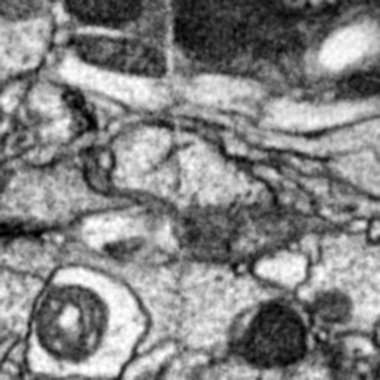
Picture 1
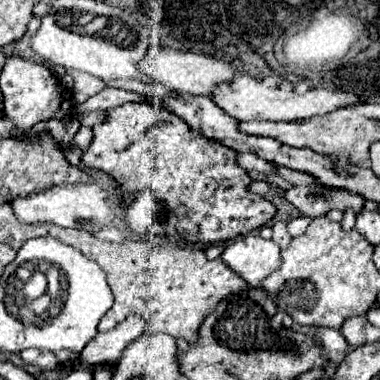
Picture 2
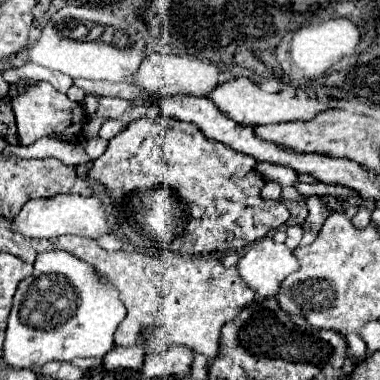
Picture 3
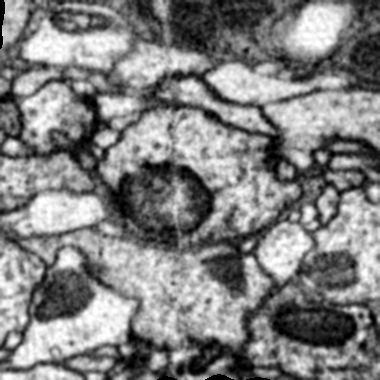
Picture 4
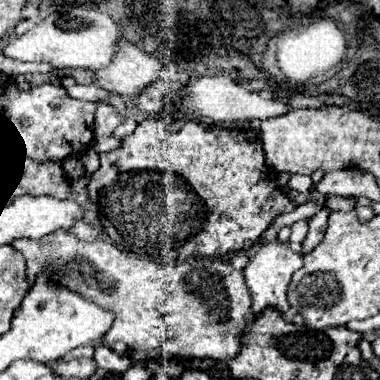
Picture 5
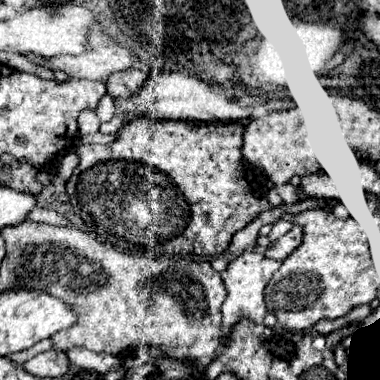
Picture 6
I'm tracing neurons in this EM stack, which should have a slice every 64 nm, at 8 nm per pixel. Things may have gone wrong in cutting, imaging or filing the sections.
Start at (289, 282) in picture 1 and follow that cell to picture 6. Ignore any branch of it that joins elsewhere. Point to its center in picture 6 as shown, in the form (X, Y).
(246, 278)

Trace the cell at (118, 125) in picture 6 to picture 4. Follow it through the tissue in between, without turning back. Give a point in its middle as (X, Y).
(117, 123)

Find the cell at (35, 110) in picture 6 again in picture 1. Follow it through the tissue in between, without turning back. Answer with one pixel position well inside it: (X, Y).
(61, 114)

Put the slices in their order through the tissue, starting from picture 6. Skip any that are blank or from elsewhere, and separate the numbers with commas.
6, 5, 4, 3, 2, 1

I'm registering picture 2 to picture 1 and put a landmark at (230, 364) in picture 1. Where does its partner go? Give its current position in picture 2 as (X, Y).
(194, 345)

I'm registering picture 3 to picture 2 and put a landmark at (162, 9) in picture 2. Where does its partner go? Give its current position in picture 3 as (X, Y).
(168, 16)

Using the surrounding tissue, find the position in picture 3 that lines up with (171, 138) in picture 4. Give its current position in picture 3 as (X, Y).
(162, 152)

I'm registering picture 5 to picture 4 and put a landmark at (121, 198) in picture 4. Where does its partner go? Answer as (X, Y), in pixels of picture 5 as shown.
(112, 204)

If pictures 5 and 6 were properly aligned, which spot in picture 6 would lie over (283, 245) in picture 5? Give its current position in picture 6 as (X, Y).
(260, 246)

